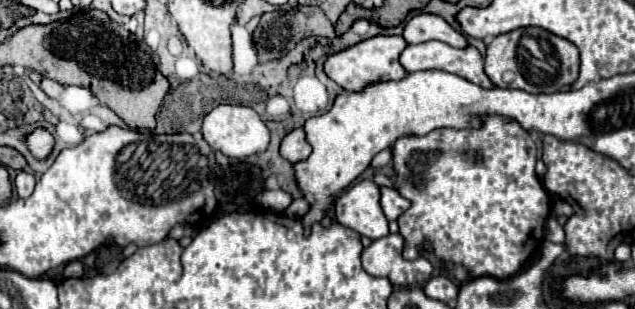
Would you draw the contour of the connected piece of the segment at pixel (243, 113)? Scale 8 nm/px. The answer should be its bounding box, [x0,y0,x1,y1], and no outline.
[202,105,270,159]

